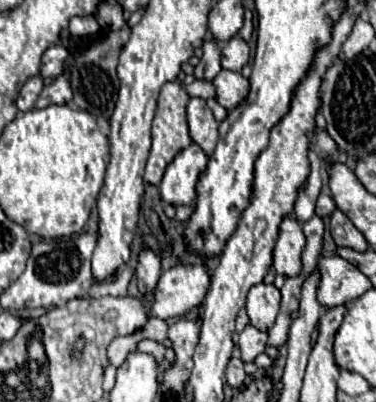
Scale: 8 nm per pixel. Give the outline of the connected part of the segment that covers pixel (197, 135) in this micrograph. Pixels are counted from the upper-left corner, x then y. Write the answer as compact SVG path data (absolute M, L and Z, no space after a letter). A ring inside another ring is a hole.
M191 97L189 105L187 105L187 121L189 121L189 133L191 139L207 153L211 155L217 143L217 127L219 123L215 121L211 109L207 107L205 99L199 97Z

